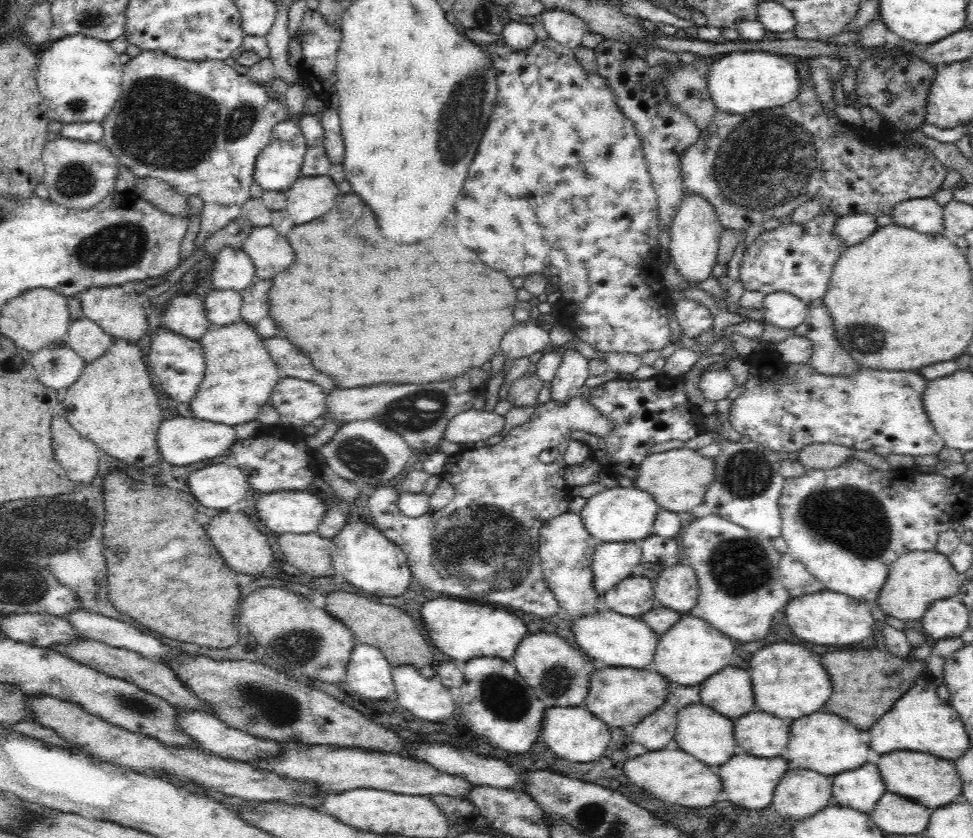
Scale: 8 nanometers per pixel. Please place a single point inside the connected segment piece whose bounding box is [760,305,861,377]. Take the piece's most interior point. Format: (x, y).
(828, 359)

